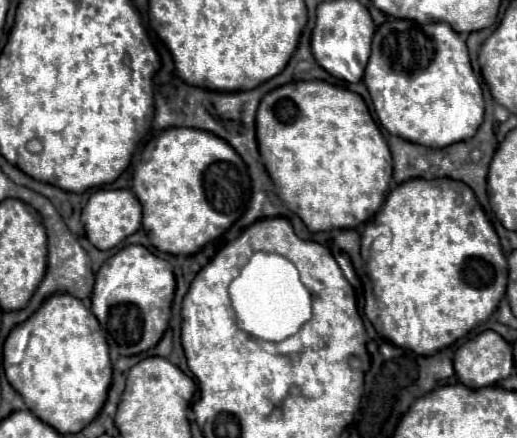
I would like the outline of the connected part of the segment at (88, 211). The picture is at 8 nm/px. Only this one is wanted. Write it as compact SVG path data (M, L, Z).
M99 189L91 193L87 205L83 207L81 221L87 231L87 239L101 251L113 249L125 237L133 235L141 225L141 205L129 189Z

